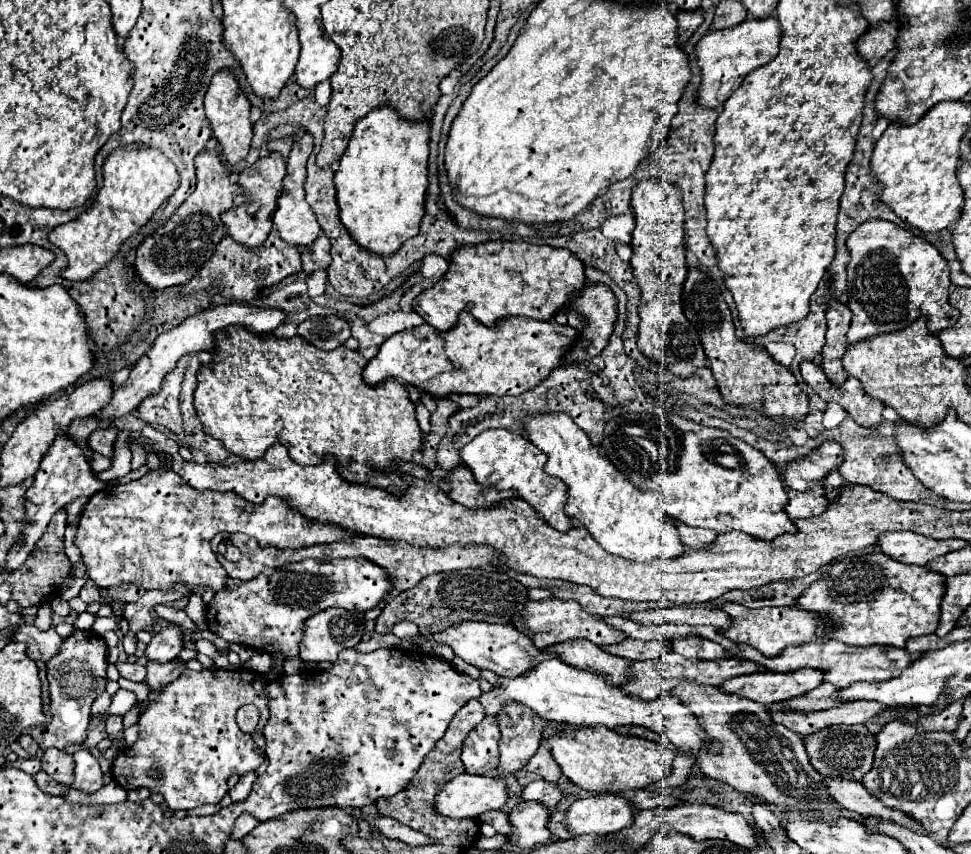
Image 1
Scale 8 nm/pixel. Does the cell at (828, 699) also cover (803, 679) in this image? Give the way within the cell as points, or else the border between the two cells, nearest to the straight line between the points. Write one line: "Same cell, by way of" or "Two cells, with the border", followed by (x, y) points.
Two cells, with the border (779, 703), (795, 698), (797, 695), (804, 695), (824, 682)

